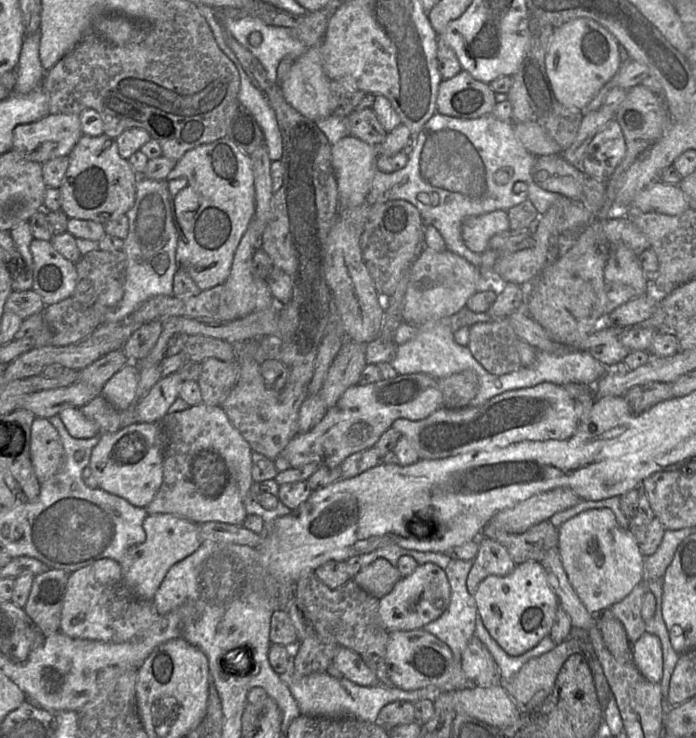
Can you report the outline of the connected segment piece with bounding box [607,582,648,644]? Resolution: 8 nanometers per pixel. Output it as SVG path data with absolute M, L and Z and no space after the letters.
M641 582L624 599L607 609L623 625L630 644L634 644L646 632L641 607L647 590L647 586Z

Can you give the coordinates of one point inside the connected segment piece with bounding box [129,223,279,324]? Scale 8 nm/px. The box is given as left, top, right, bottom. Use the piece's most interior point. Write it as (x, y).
(242, 294)

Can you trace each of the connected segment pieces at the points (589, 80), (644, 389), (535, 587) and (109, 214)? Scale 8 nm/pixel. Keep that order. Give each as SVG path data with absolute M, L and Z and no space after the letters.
M576 18L555 27L545 64L557 100L566 107L583 110L619 70L619 42L597 21Z
M653 382L650 386L648 386L645 383L634 385L627 390L627 392L623 395L623 397L626 399L627 403L629 404L631 410L634 413L640 413L649 409L654 404L663 400L671 399L674 396L673 396L672 383Z
M533 560L516 565L505 576L487 576L473 598L489 635L511 657L522 655L549 635L559 607L543 567Z
M102 134L100 136L82 135L68 155L69 165L59 187L61 210L69 217L81 220L92 220L105 224L121 215L126 215L133 206L136 197L137 174L128 159L120 156L115 139Z

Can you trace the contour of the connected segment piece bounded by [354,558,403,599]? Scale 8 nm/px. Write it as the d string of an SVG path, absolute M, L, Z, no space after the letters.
M379 558L362 568L354 577L354 581L363 590L380 599L388 594L402 577L396 567Z

